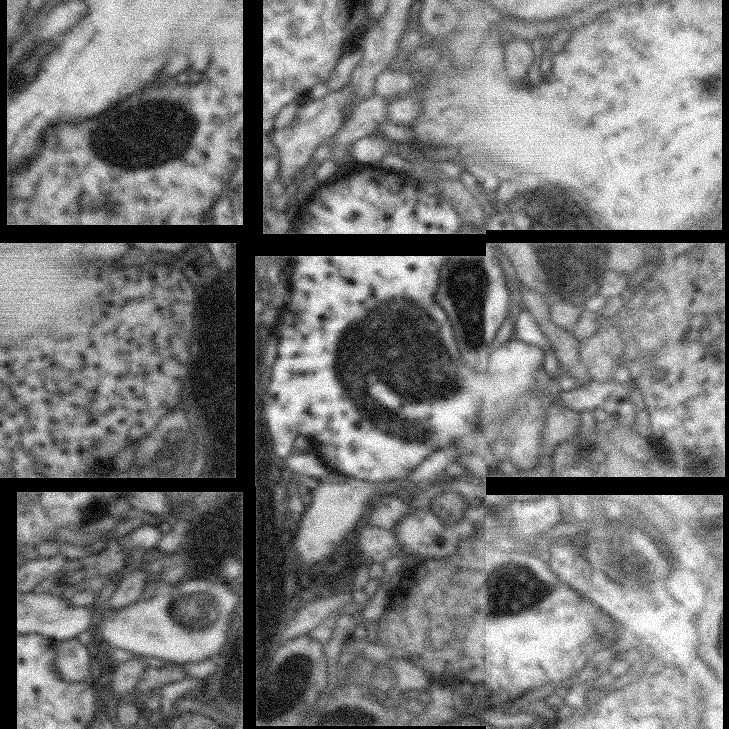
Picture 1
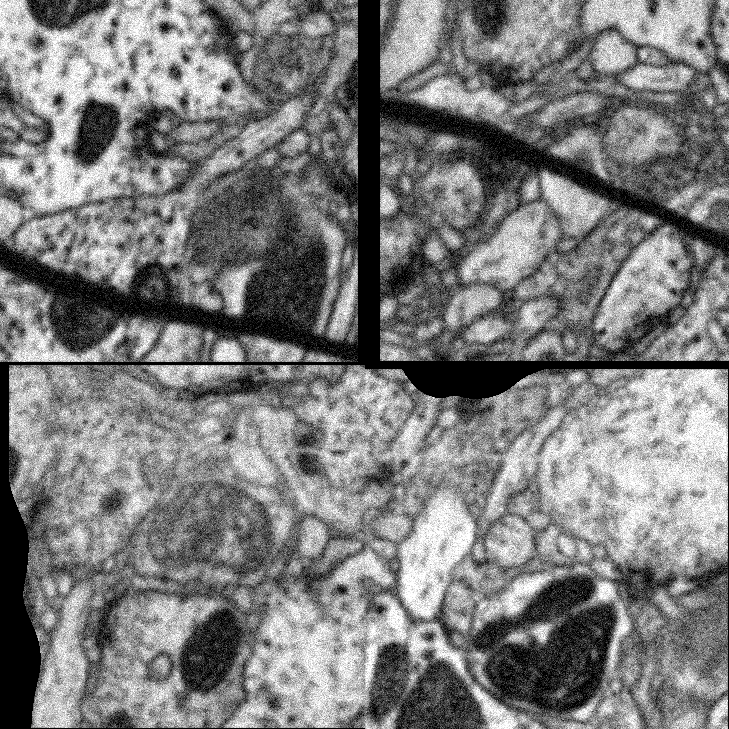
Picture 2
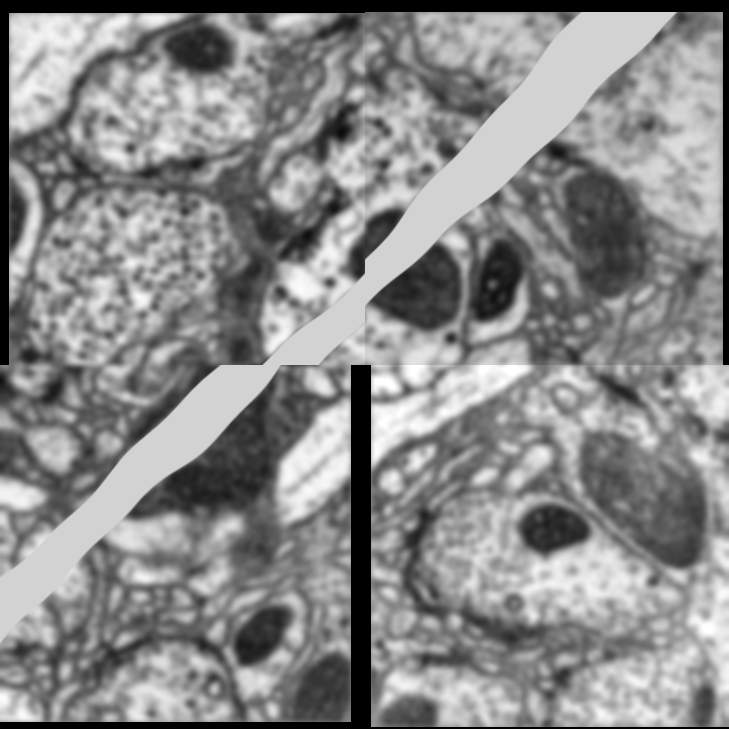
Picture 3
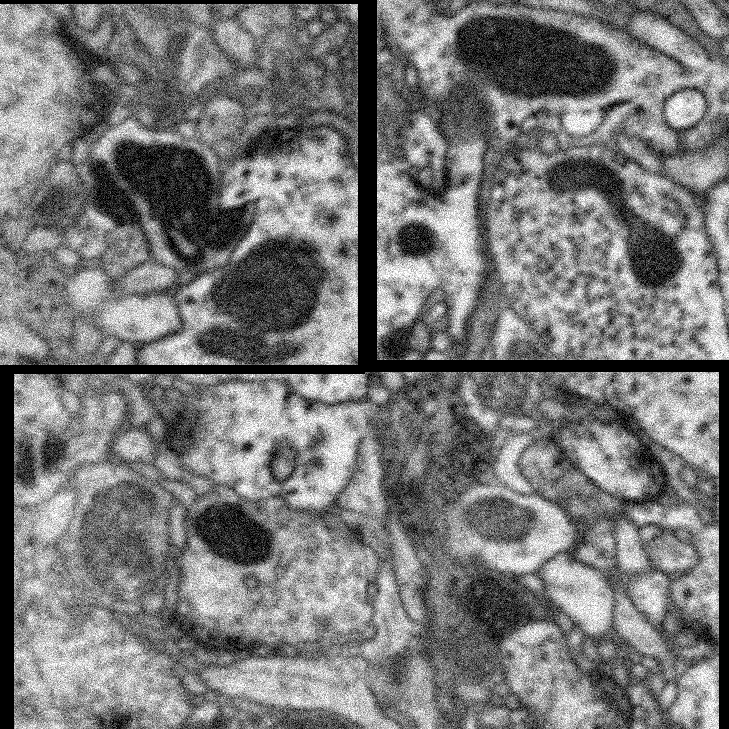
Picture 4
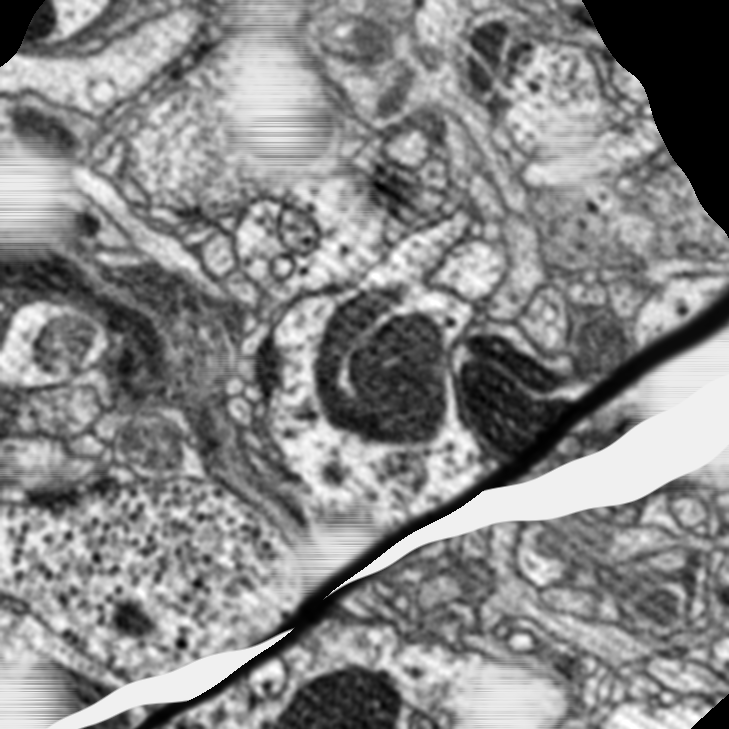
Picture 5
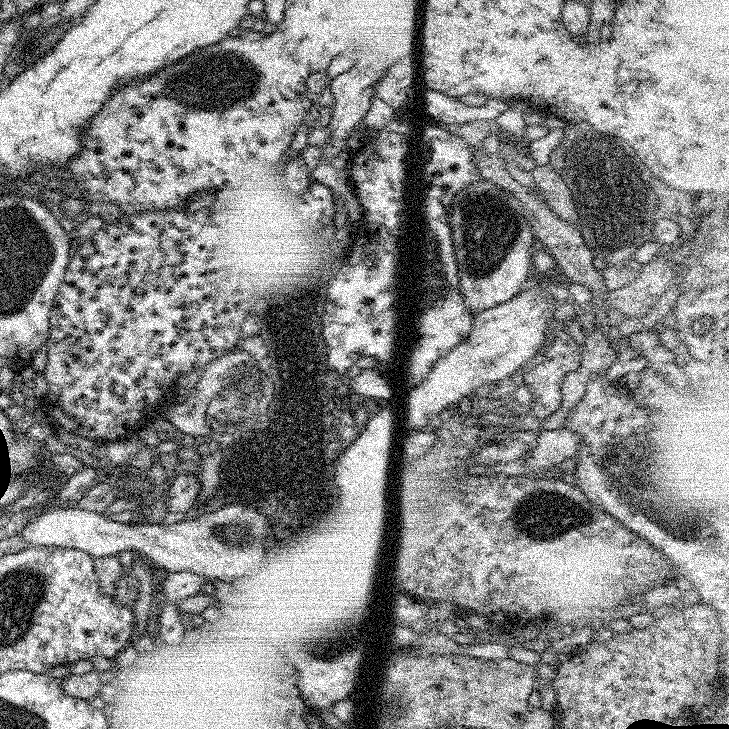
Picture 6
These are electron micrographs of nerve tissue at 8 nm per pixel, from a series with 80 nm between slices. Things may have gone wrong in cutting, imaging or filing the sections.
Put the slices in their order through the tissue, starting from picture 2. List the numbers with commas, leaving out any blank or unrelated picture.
2, 4, 5, 1, 6, 3

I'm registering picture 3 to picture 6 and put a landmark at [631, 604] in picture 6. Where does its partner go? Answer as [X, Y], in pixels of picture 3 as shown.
[624, 630]

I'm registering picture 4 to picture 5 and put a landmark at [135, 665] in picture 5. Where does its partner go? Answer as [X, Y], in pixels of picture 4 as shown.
[683, 222]

